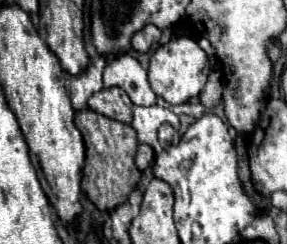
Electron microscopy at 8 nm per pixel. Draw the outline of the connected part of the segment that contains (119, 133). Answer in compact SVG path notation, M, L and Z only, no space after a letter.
M92 109L76 111L74 123L82 133L86 145L86 161L84 161L82 183L80 183L82 191L100 211L114 211L118 205L122 205L128 199L130 191L140 181L140 171L134 165L134 155L138 147L136 133L130 125L108 119Z

